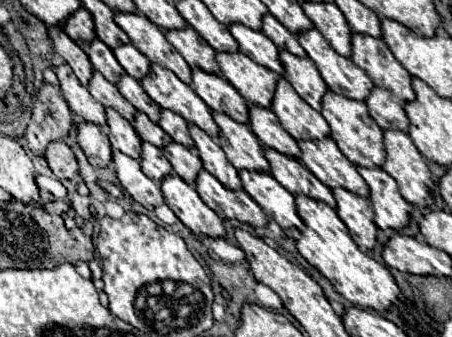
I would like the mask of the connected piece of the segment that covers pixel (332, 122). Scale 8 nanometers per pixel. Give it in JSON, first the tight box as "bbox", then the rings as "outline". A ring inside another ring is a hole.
{"bbox":[321,91,385,167],"outline":[[[327,91],[321,99],[321,115],[331,127],[331,139],[337,143],[341,153],[355,165],[361,167],[381,167],[385,159],[385,147],[383,147],[383,129],[371,119],[367,105],[363,101],[347,99],[343,95],[337,95],[333,91]]]}

